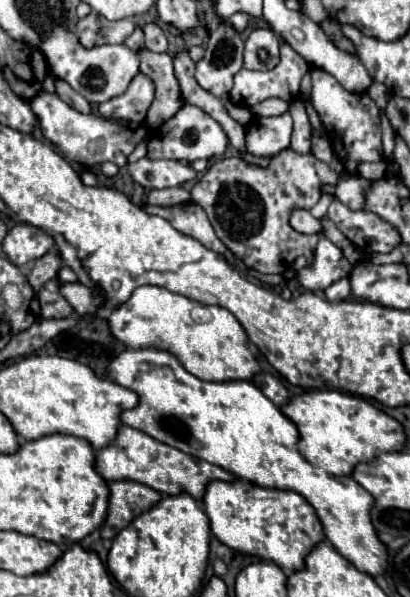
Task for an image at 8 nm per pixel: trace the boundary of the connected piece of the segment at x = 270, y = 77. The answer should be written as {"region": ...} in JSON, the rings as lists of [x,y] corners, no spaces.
{"region":[[[282,43],[280,45],[280,63],[270,69],[270,71],[248,71],[248,69],[240,69],[234,77],[234,87],[232,87],[232,101],[240,107],[248,107],[248,105],[256,105],[262,103],[268,97],[280,97],[288,103],[296,101],[300,95],[300,79],[304,77],[304,73],[310,69],[310,65],[288,45]]]}

